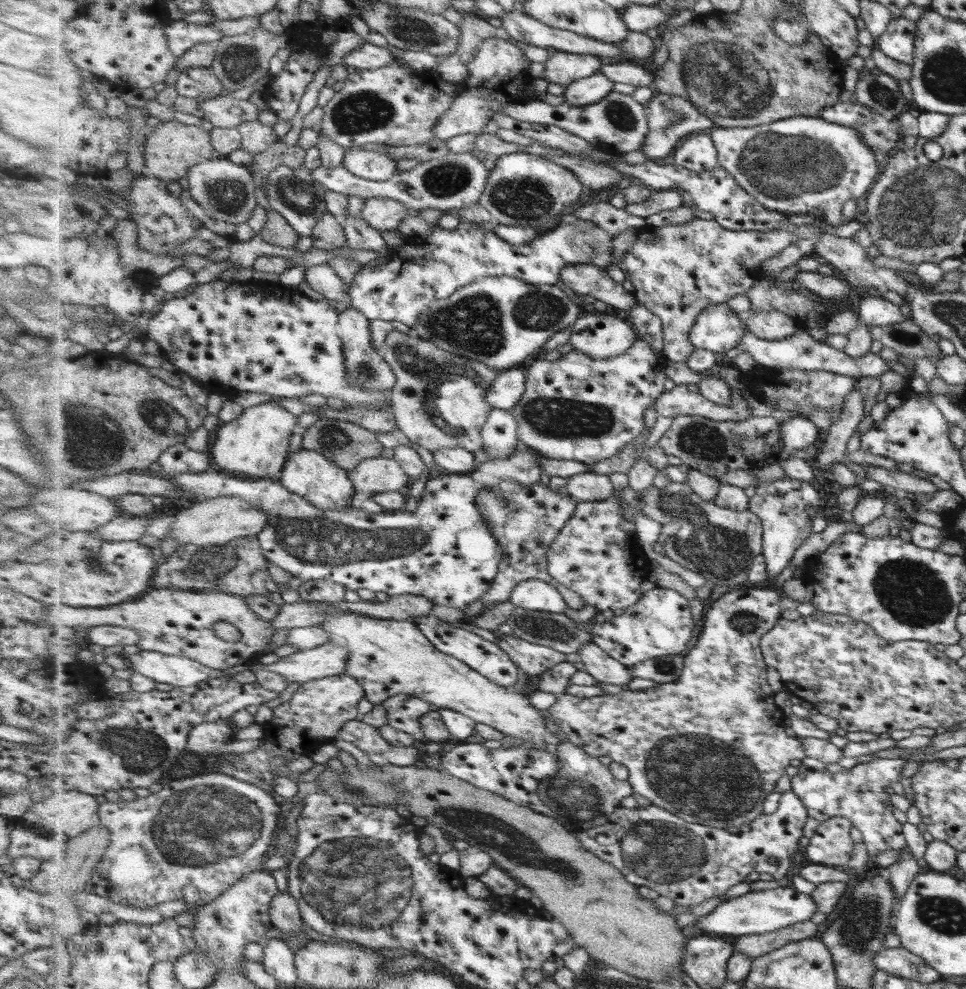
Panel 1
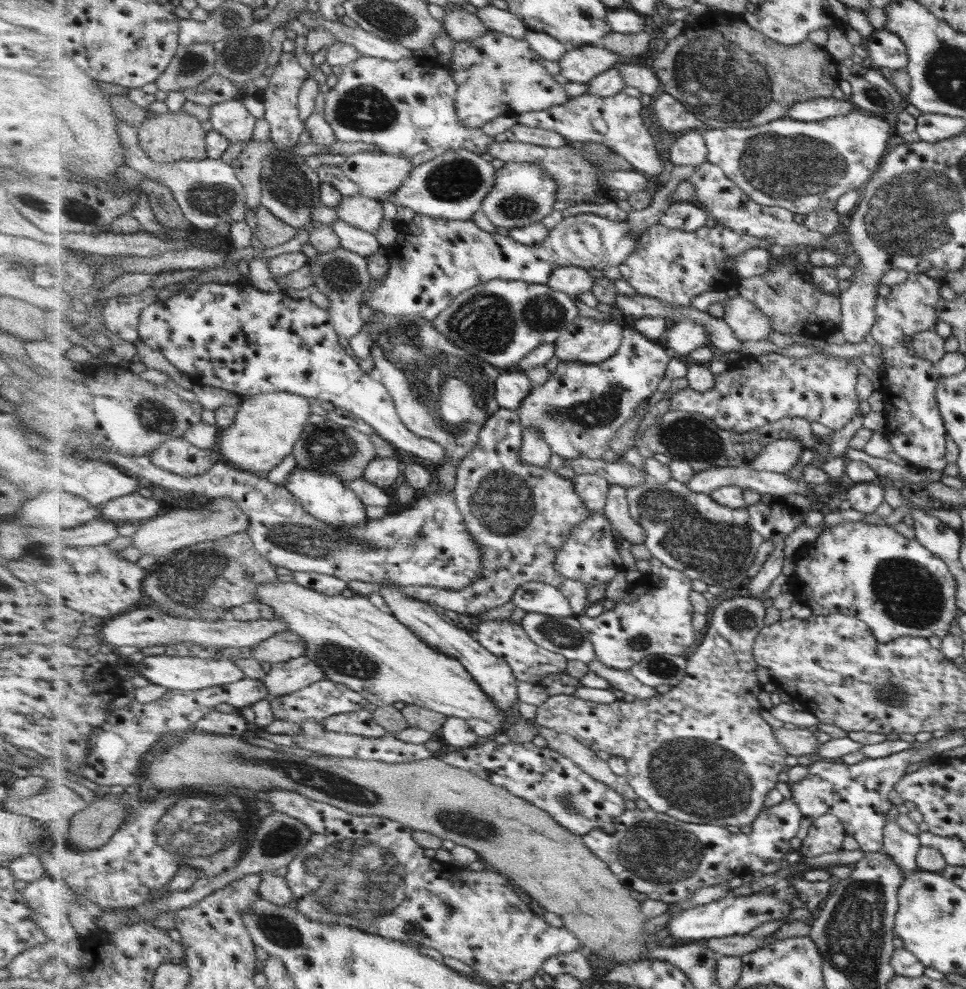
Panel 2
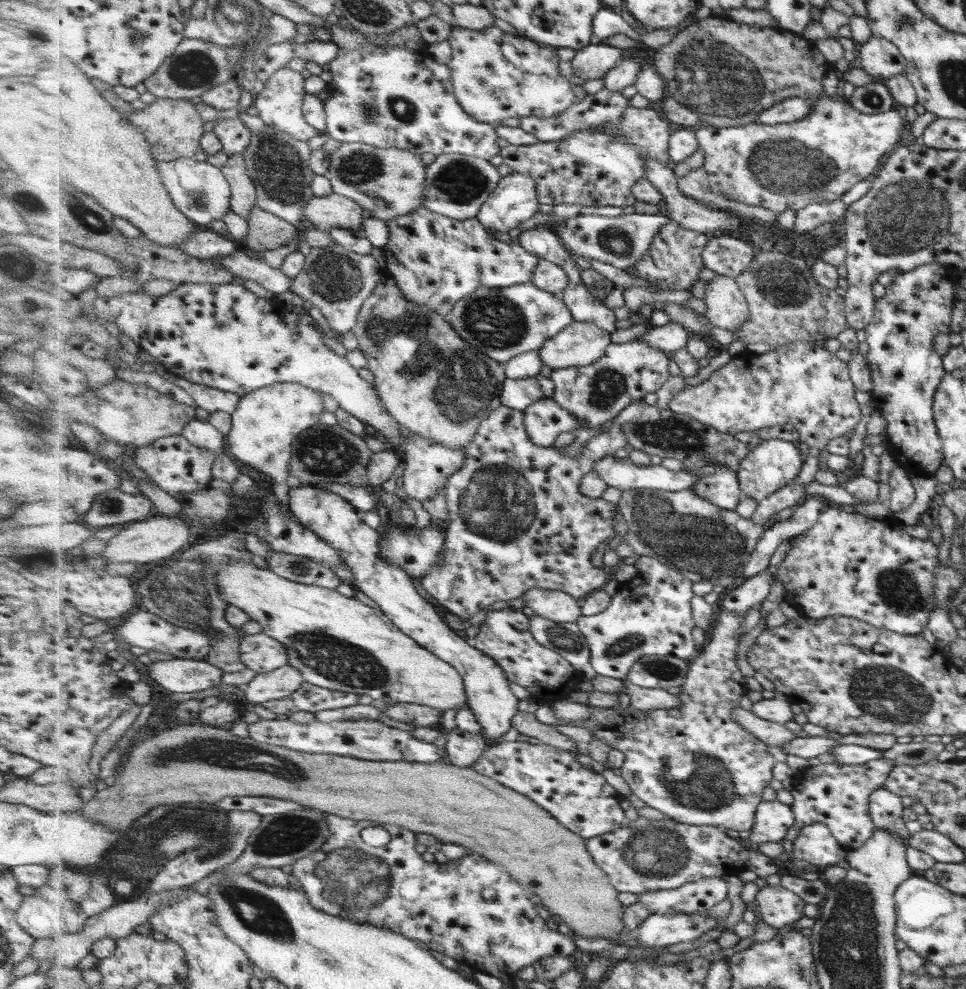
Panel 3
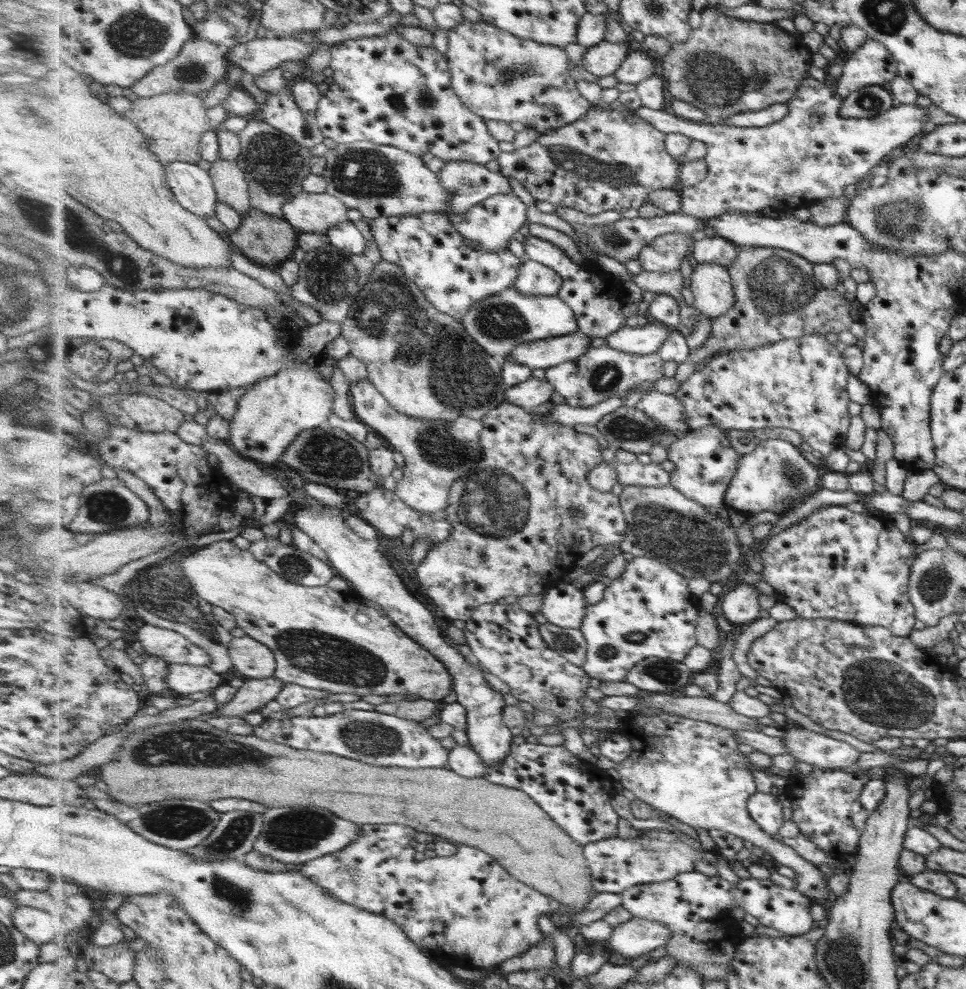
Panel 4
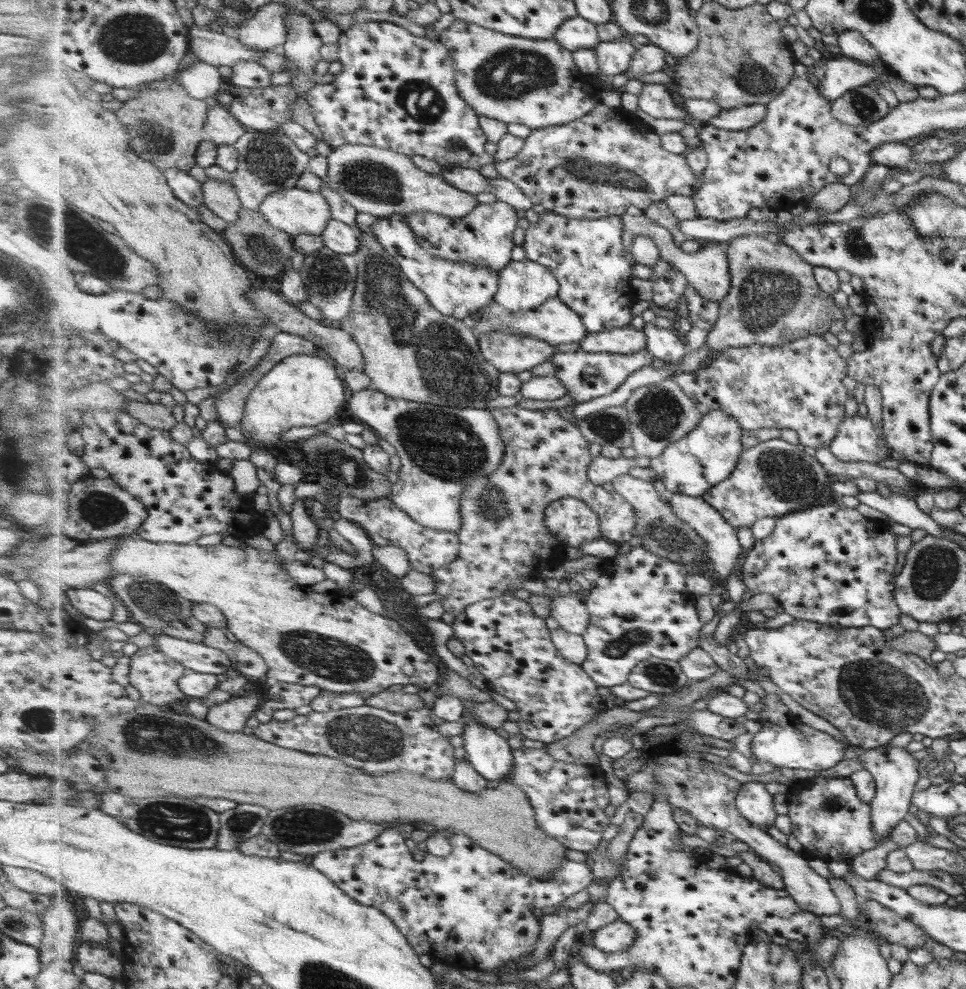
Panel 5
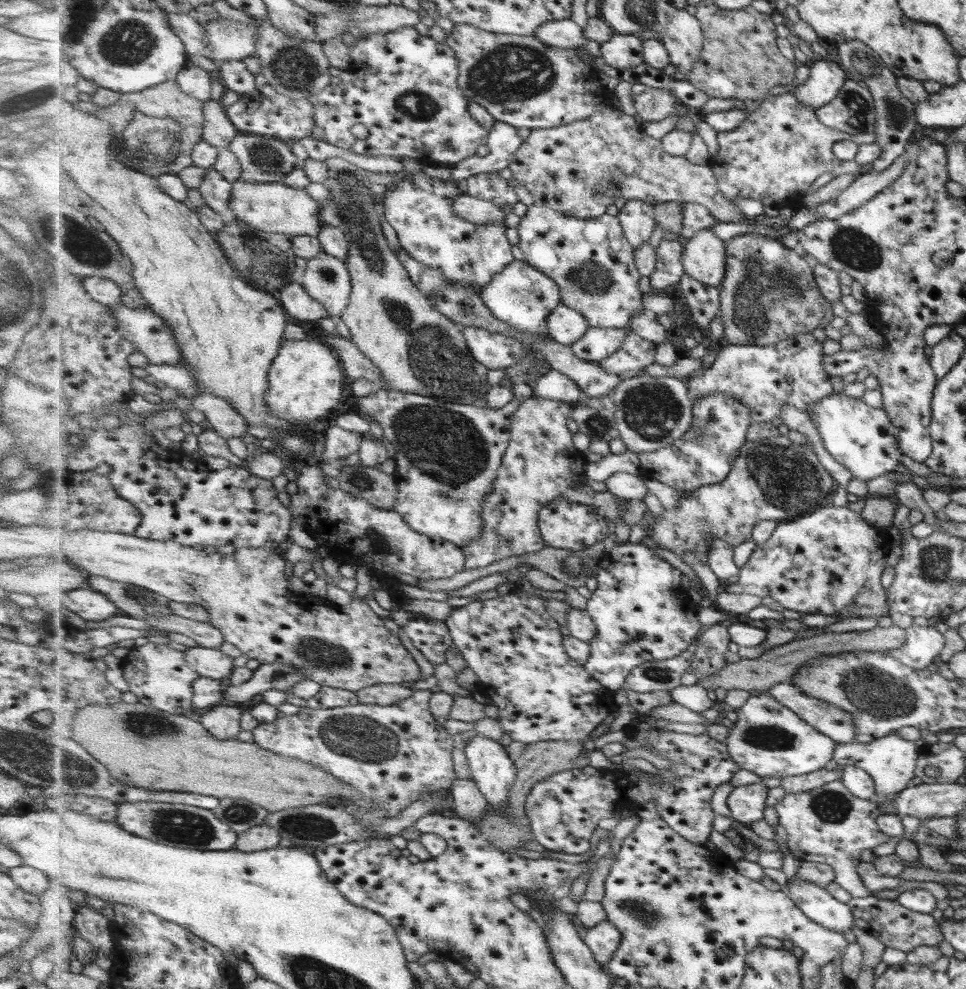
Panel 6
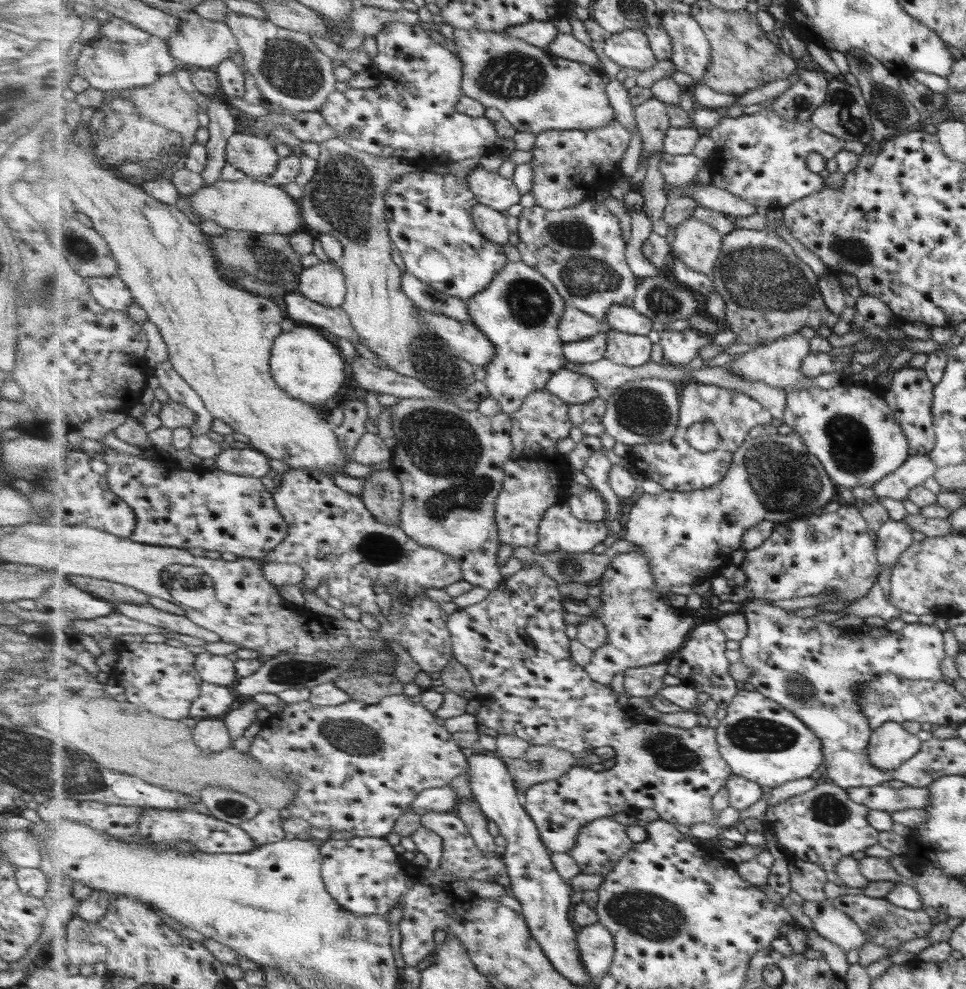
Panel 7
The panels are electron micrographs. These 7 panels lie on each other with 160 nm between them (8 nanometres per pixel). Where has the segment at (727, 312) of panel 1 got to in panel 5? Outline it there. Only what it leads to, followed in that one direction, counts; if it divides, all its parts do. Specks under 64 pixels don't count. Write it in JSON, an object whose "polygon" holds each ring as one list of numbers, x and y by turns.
{"polygon":[[635,323,610,331,588,332,579,346,589,352,631,354,646,348,647,339,643,326]]}

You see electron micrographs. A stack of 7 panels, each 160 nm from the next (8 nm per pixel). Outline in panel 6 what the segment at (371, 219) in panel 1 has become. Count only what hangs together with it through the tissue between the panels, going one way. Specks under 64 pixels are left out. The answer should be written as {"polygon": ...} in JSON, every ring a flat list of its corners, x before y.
{"polygon":[[242,178,232,183,232,202,230,217,249,223,253,228,265,232,278,232,292,237,318,237,323,227,320,219,320,206,305,189,291,188,285,182,261,183,246,182]]}

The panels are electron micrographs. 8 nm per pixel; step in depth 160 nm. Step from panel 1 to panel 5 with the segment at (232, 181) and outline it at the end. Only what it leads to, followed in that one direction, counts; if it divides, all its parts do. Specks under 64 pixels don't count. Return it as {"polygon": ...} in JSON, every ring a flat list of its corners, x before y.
{"polygon":[[171,167,164,170,166,179,172,191,193,208,204,204,204,190,202,182,191,176,190,171,182,168]]}

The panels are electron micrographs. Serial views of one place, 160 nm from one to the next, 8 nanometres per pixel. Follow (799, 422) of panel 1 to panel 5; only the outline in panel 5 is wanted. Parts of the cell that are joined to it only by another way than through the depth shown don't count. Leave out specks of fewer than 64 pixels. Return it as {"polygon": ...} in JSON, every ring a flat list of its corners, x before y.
{"polygon":[[773,438,759,445,747,448,736,471,728,480,715,485,702,497,723,518,737,530,751,528,759,518,782,517,789,513,811,508,823,496,825,486,833,478,825,471,816,456,809,456,803,444,790,444,788,441]]}

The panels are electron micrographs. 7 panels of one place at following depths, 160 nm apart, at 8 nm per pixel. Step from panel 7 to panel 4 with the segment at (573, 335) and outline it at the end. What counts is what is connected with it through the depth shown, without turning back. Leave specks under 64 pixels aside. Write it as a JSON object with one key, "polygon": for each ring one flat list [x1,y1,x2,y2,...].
{"polygon":[[515,287,478,300,461,320,468,333,491,355,504,360,518,344,580,330,574,310,558,295,526,295]]}

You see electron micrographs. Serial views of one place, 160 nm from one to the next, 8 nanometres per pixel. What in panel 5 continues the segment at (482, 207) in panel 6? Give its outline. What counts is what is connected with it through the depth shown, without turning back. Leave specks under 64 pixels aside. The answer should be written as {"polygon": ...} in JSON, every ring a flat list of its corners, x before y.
{"polygon":[[346,144,332,148,327,157,329,186,359,213,379,218,426,211,464,218,479,204,477,197,449,184,441,174,424,172,413,164,410,156,388,148]]}

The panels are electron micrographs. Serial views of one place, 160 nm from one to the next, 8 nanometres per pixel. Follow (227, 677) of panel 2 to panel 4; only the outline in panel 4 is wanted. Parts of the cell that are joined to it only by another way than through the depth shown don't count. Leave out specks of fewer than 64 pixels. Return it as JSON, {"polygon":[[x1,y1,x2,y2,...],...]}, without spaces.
{"polygon":[[170,663,167,679,169,688,181,699,193,692,213,692,225,682,221,673,215,672,210,666,177,663]]}

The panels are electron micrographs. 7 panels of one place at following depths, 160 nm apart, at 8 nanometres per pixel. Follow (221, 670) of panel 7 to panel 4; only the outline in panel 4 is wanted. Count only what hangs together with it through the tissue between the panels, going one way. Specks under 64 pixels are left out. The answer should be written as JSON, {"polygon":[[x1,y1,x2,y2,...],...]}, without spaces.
{"polygon":[[145,623,138,628,136,638,141,642,143,652,159,655,170,663,210,666,212,661,204,649,175,630]]}

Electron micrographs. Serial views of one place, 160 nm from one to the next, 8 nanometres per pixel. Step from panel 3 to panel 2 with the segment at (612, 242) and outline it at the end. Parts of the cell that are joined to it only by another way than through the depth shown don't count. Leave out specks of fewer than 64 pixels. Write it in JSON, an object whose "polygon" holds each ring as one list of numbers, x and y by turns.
{"polygon":[[418,213,408,222,399,222,398,231,393,246,397,250,389,252,390,268,386,277,382,281,372,280,371,287,364,292,362,304,367,304,372,310,384,312,389,316,424,317,431,321,447,310,457,295,479,284,485,284,491,279,547,284,551,273,560,266,573,265,597,270,619,266,631,256,643,234,643,232,632,232,628,220,615,222,597,214,579,214,564,218,551,229,549,238,535,246,521,244,510,235,485,232,473,220,446,220]]}

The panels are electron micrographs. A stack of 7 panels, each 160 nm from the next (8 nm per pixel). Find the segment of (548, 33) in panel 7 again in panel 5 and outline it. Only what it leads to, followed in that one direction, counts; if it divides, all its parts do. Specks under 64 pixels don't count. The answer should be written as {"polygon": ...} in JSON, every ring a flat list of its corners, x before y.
{"polygon":[[581,16,567,19,554,39,573,52,594,48,601,41,598,35,598,24,593,24]]}

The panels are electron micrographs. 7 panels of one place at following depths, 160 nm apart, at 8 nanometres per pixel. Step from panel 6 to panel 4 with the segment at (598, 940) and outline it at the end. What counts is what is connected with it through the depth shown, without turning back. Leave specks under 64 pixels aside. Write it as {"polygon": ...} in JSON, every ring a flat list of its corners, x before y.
{"polygon":[[637,917,612,930,609,946,617,955,629,960,657,950,660,946,667,947,672,937,671,930,665,924]]}

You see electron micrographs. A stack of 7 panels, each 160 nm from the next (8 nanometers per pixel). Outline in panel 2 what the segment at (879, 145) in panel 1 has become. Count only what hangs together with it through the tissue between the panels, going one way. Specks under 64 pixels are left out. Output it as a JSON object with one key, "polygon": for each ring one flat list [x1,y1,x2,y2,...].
{"polygon":[[833,97,803,100,788,110,786,118,793,120,819,121,833,116,845,116,854,110,846,98]]}

